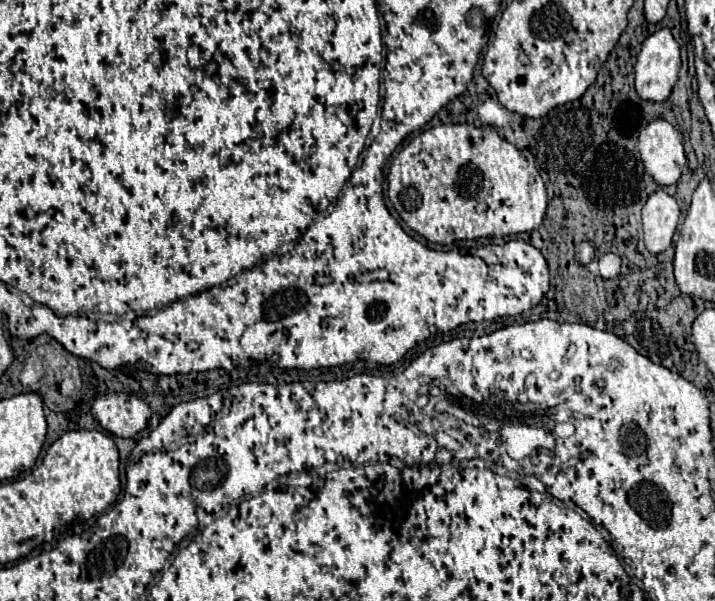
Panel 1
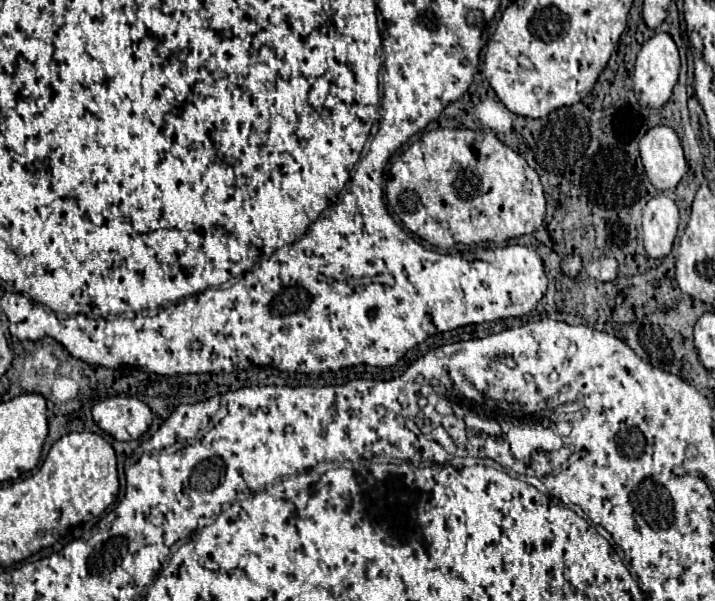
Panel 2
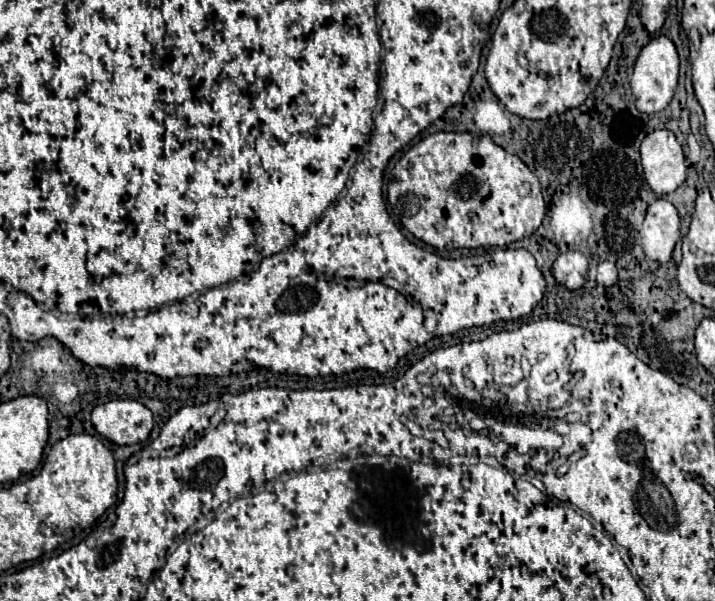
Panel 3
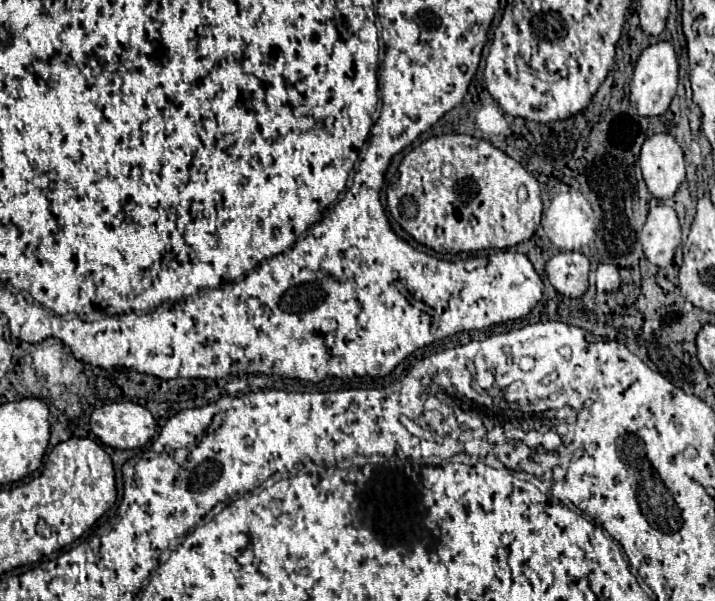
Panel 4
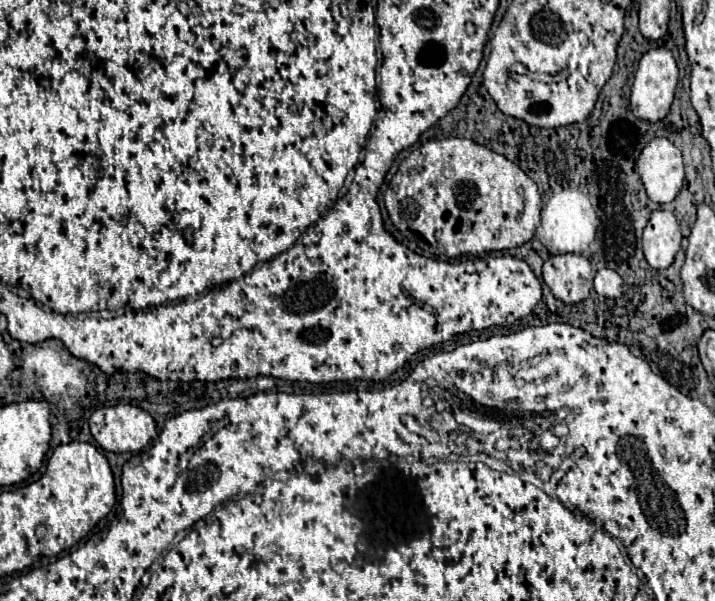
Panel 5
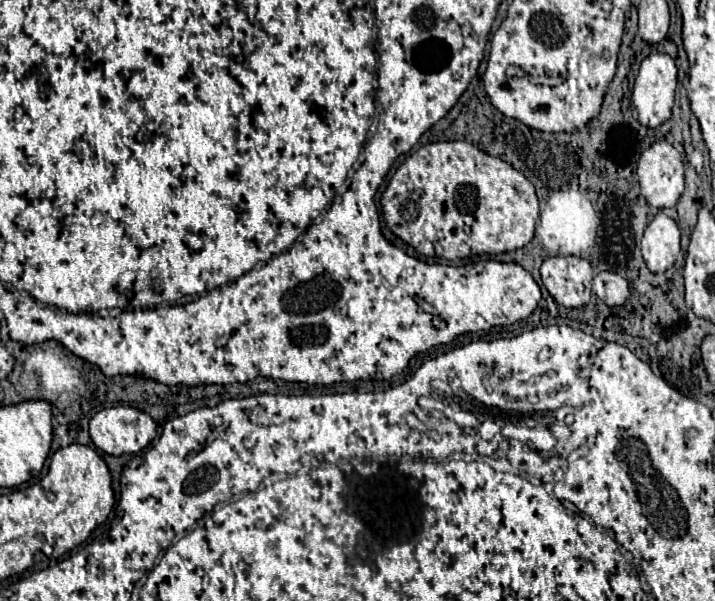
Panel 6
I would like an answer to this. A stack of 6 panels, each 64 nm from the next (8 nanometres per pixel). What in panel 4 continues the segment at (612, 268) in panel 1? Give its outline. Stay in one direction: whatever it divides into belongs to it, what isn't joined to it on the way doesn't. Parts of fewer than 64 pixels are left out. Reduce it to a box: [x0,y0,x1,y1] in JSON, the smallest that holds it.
[596,264,620,290]

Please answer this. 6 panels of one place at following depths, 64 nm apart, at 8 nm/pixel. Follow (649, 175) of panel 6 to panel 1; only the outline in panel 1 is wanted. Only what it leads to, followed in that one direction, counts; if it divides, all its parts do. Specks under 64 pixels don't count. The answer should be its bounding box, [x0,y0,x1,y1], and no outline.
[638,118,686,186]

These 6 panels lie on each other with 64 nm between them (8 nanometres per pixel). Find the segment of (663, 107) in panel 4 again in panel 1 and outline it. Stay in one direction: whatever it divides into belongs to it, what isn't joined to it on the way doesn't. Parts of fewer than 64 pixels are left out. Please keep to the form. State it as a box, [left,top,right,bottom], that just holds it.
[634,28,680,102]

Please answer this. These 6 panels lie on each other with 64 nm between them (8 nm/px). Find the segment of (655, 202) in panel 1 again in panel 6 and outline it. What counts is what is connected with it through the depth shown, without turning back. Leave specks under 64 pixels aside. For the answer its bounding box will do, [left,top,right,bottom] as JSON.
[642,212,680,272]

